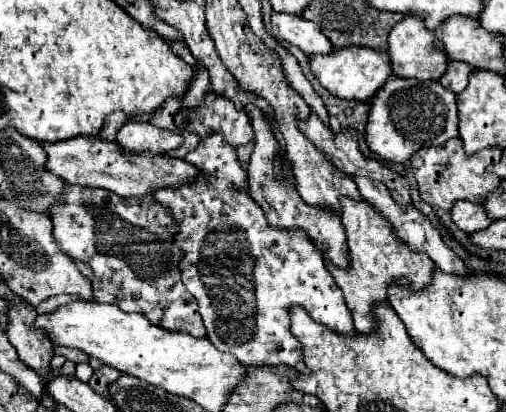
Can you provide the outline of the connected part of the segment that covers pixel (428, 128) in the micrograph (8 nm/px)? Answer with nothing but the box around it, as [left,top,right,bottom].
[366,75,458,163]

